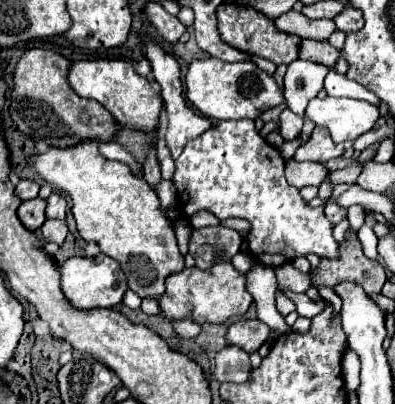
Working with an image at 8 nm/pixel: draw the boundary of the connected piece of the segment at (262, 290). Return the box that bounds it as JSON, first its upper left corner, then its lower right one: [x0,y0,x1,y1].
[246,262,290,332]

